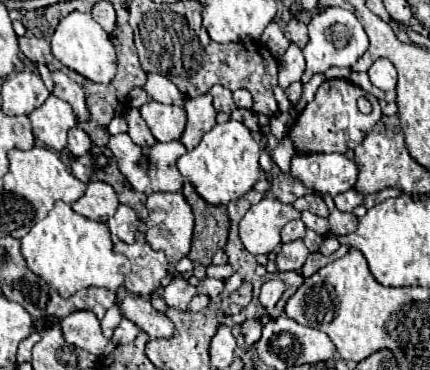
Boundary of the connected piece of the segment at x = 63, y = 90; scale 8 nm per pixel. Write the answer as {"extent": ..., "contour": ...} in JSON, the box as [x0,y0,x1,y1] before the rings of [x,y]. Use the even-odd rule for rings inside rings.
{"extent":[51,70,89,120],"contour":[[[59,70],[51,72],[51,78],[53,78],[53,84],[55,84],[53,86],[53,94],[57,98],[69,102],[73,106],[73,110],[75,110],[79,120],[87,120],[89,112],[85,108],[85,94],[83,94],[81,86],[75,80],[71,80],[69,76],[65,76],[63,72],[59,72]]]}

